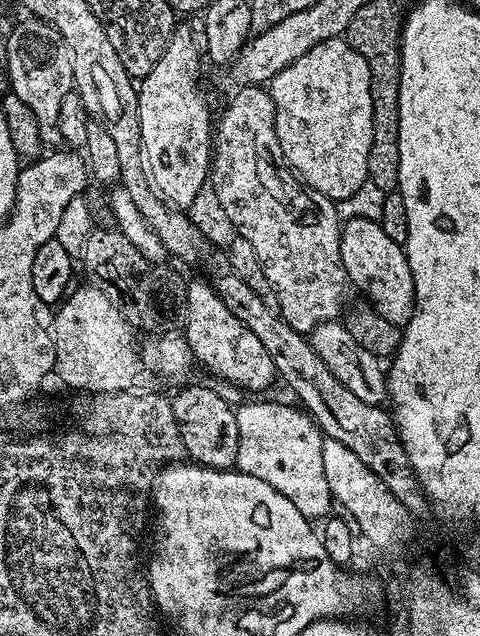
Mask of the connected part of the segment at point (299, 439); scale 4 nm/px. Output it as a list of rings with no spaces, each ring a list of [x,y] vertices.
[[[245,403],[236,408],[239,425],[239,453],[236,470],[247,473],[251,477],[259,477],[259,481],[267,481],[271,489],[283,493],[291,505],[310,521],[321,521],[330,514],[329,506],[335,500],[327,485],[327,473],[323,473],[323,436],[320,427],[297,405],[279,405],[278,403]]]

